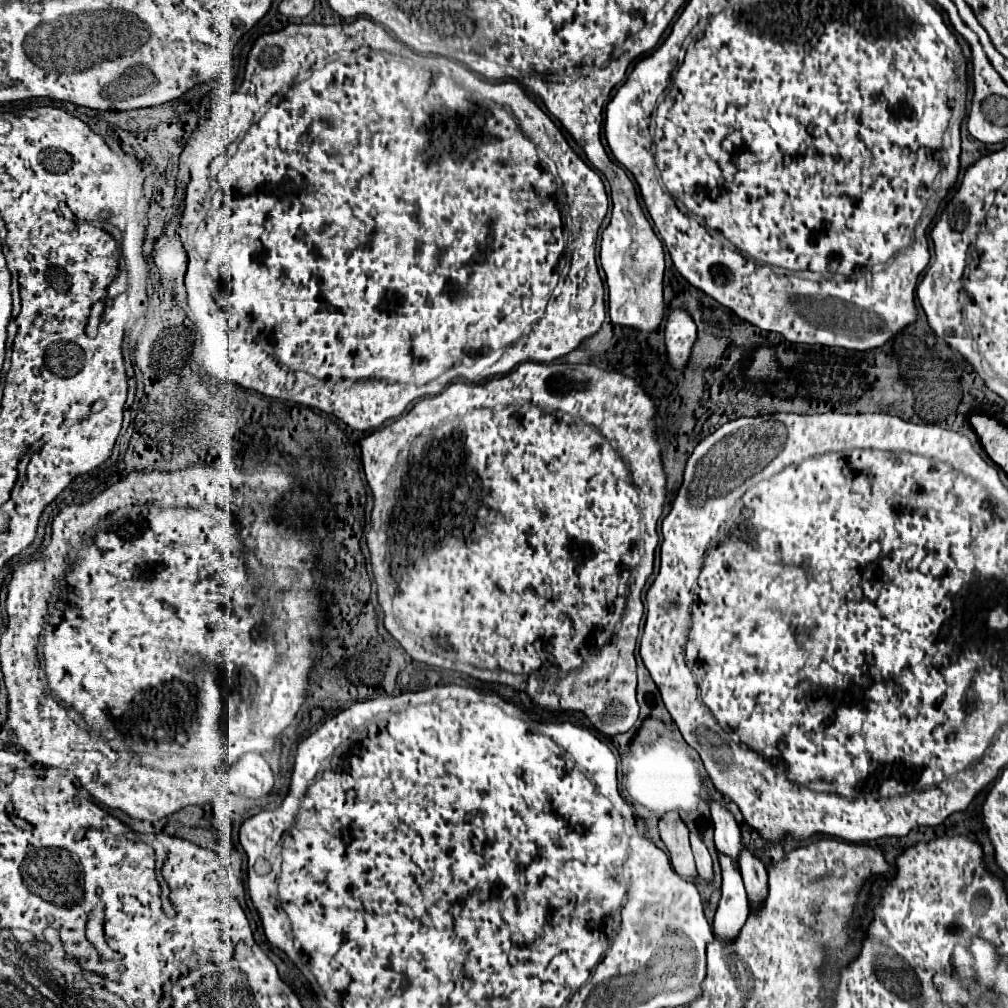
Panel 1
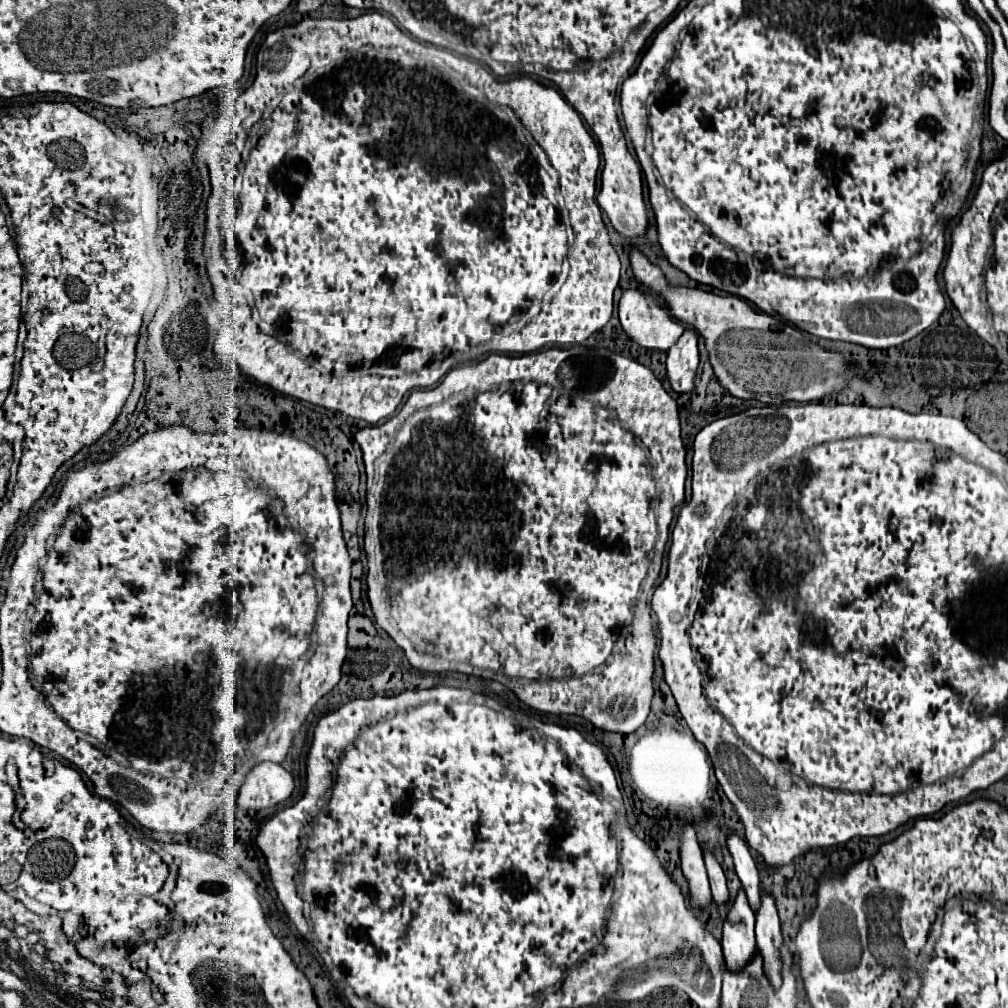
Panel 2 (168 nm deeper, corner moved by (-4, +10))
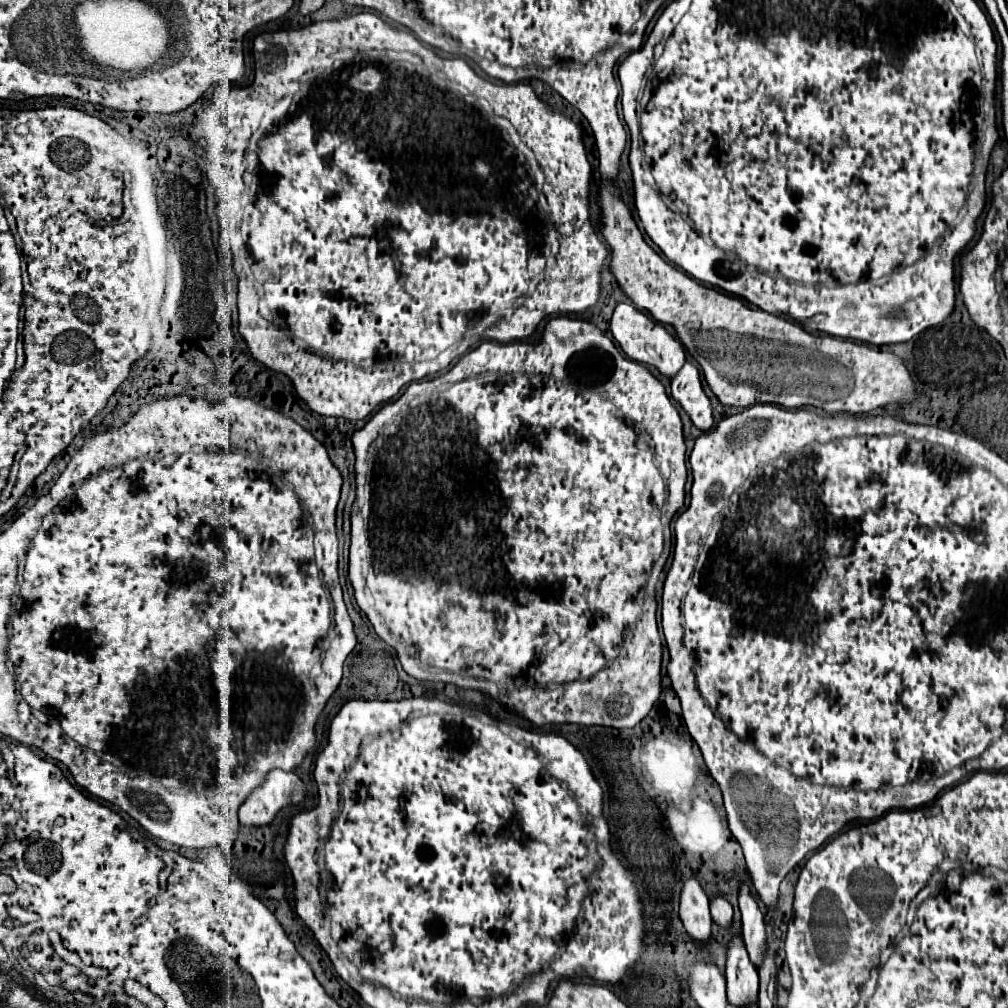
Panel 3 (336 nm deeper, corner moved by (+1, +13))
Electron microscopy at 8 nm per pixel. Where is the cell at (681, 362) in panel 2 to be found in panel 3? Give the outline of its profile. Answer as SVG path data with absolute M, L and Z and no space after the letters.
M686 361L686 365L682 365L682 369L672 377L670 385L672 385L672 397L690 415L692 423L702 431L712 429L714 427L712 409L702 389L698 369L690 361Z

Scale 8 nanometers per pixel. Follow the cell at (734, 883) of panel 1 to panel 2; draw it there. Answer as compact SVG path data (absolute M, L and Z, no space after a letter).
M745 892L737 894L737 900L729 908L727 920L723 924L723 954L729 970L745 968L749 960L757 954L755 944L755 914L747 904Z

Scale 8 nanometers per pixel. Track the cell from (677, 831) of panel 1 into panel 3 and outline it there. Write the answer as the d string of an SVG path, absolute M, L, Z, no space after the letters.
M688 877L680 893L680 919L684 929L698 941L710 939L712 917L708 909L708 897L696 877Z

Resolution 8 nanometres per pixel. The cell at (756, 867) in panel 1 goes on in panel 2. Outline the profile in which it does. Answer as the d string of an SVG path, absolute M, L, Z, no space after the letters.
M763 892L761 896L761 910L757 912L757 948L763 956L765 976L773 988L781 986L781 930L779 930L779 916L775 910L773 898Z

